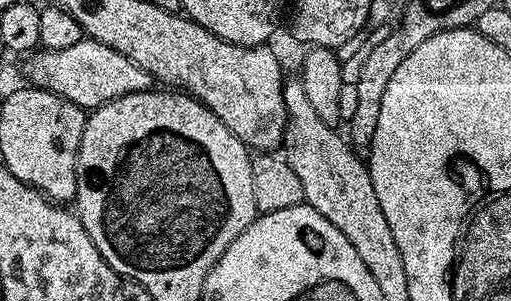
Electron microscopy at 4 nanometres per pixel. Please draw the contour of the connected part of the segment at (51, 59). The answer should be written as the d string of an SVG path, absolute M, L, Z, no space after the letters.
M89 38L76 42L76 46L64 46L64 50L35 51L25 60L25 79L33 87L60 94L84 110L99 108L129 92L149 92L156 84L148 70L136 66L132 58L124 58L120 50Z

